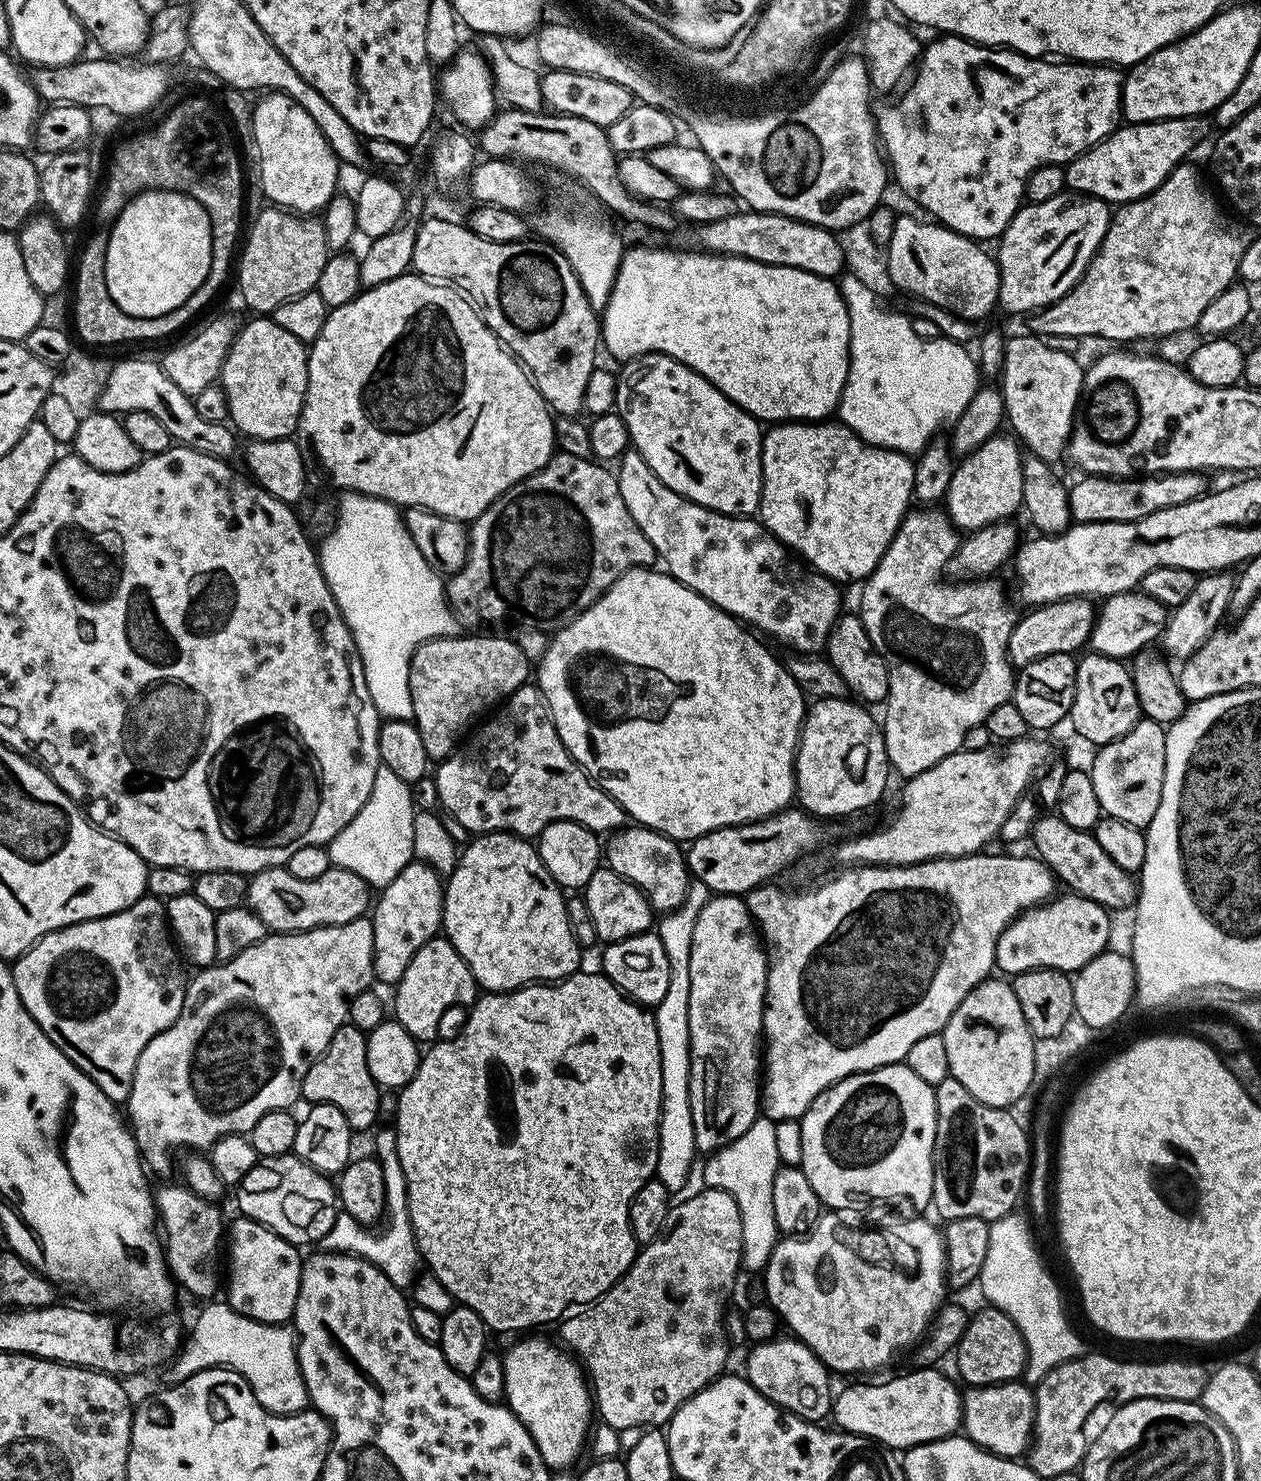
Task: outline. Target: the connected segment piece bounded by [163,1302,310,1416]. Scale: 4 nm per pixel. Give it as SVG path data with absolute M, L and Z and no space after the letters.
M216 1302L205 1303L201 1307L205 1308L197 1314L192 1333L189 1336L187 1333L183 1341L184 1353L180 1357L177 1355L163 1369L163 1383L168 1386L178 1384L204 1368L229 1368L246 1378L250 1390L254 1390L254 1398L258 1398L266 1411L277 1416L305 1411L310 1401L296 1357L297 1337L293 1329L283 1324L263 1324L254 1318L246 1318L235 1312L227 1302L212 1303Z

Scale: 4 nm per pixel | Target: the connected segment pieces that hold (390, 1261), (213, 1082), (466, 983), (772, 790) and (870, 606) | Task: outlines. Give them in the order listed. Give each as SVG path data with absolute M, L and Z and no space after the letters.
M388 1126L377 1134L376 1152L375 1155L384 1171L384 1203L386 1205L386 1219L383 1221L385 1224L380 1236L375 1236L368 1229L371 1227L354 1219L348 1212L341 1211L336 1217L334 1226L330 1226L330 1230L318 1241L318 1244L321 1249L330 1252L350 1252L354 1256L361 1256L363 1260L368 1260L374 1266L381 1268L386 1278L394 1282L394 1286L404 1290L416 1279L418 1275L416 1267L421 1267L422 1261L408 1213L408 1191L406 1178L402 1174L402 1162L398 1158L398 1138L395 1127Z
M361 918L349 924L329 924L322 928L312 928L308 932L277 932L264 937L262 942L242 950L234 958L216 962L203 970L197 971L188 981L188 989L182 1002L182 1010L178 1018L162 1034L150 1038L146 1050L138 1058L138 1066L134 1074L134 1086L126 1101L126 1116L130 1121L132 1135L140 1147L143 1163L153 1173L168 1172L172 1168L172 1151L175 1148L192 1148L188 1150L208 1150L216 1141L224 1136L251 1133L254 1122L262 1118L262 1114L270 1114L279 1108L288 1110L295 1100L301 1099L300 1087L310 1070L310 1066L326 1050L330 1038L334 1038L337 1030L346 1023L348 1004L359 992L369 991L373 983L372 955L374 954L374 930L372 921Z
M434 938L426 942L410 958L410 966L406 966L406 974L394 985L396 992L395 1019L407 1030L410 1035L416 1037L417 1041L432 1042L437 1039L436 1031L440 1028L440 1019L451 1010L455 1004L471 1006L478 999L478 985L472 976L470 966L454 950L454 946L447 938Z
M641 566L632 568L626 574L622 574L616 581L611 584L601 596L595 600L580 616L575 618L569 623L565 624L563 628L555 633L556 636L548 644L548 649L544 652L544 657L540 660L540 680L538 679L538 687L540 692L544 695L544 703L548 709L548 715L552 718L552 724L556 728L558 738L564 743L564 750L568 753L569 757L579 767L583 768L589 777L595 778L597 781L602 782L602 787L608 795L615 798L624 809L629 817L632 816L637 825L645 828L653 828L656 832L661 832L663 836L669 836L670 839L677 842L691 842L697 840L702 834L713 832L719 828L729 828L731 824L751 824L754 820L765 820L768 816L775 816L777 812L785 811L789 807L788 804L793 803L796 796L796 749L800 742L800 730L804 727L804 718L806 715L806 697L804 691L798 686L798 682L794 682L794 678L788 672L787 667L783 663L779 664L778 661L772 657L772 652L763 644L763 639L755 640L751 636L751 631L745 630L742 627L741 621L737 620L735 616L724 612L720 608L716 608L706 598L702 598L694 590L690 590L684 585L681 580L676 580L667 571L659 570L655 572L655 567Z
M909 511L908 515L900 521L900 529L894 534L894 538L888 544L888 549L882 554L878 566L863 581L860 592L860 609L858 615L864 624L866 634L870 638L872 647L876 649L884 658L888 666L888 694L886 705L888 709L882 716L882 731L884 734L884 749L888 755L888 763L891 771L896 772L903 778L911 778L930 770L938 762L942 762L948 756L957 755L964 748L964 739L971 728L979 728L984 723L984 719L994 710L994 706L1002 706L1009 703L1014 696L1014 668L1008 662L1008 639L1012 633L1014 615L1008 608L1004 608L1004 596L1000 593L998 585L992 578L984 578L979 582L949 582L943 584L940 575L945 575L948 561L955 554L956 549L961 544L961 537L958 536L957 529L950 523L947 515L940 512L916 512Z

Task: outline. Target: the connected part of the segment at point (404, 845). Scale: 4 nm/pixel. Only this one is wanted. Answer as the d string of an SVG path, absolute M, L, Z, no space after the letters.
M380 767L374 774L374 787L370 790L370 798L344 824L344 829L326 846L328 859L335 867L350 870L350 874L358 874L366 883L376 890L383 890L387 884L394 882L398 874L414 857L414 818L417 806L412 800L412 786L402 782L394 770Z

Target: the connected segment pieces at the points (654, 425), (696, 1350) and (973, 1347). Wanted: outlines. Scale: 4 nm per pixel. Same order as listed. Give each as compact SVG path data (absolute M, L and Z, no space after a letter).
M647 352L644 356L639 356L633 360L623 361L616 377L616 406L615 411L620 413L620 417L626 422L626 430L631 447L639 452L640 456L648 465L652 473L658 477L670 490L674 490L678 495L693 500L695 504L700 504L703 508L708 508L711 512L721 512L727 516L751 517L760 507L760 489L764 486L764 475L762 474L762 424L755 416L746 410L742 410L733 400L726 398L722 390L718 390L702 374L690 370L682 362L678 362L669 356L663 356L657 352Z
M707 1186L693 1196L685 1195L681 1204L673 1203L668 1209L668 1217L664 1223L664 1231L637 1251L636 1260L626 1270L626 1274L598 1300L593 1300L583 1310L573 1311L559 1321L559 1343L567 1351L577 1357L590 1381L594 1397L594 1408L603 1423L615 1428L617 1432L627 1433L627 1428L644 1430L649 1426L667 1425L668 1419L678 1410L678 1406L686 1403L694 1394L707 1388L717 1376L725 1371L724 1363L728 1360L728 1336L724 1333L724 1307L728 1304L728 1295L736 1284L736 1271L741 1271L740 1251L742 1250L742 1214L738 1210L738 1202L726 1194L726 1190L718 1190Z
M984 1306L980 1313L973 1315L969 1319L966 1326L966 1334L962 1334L962 1338L957 1342L954 1349L954 1357L956 1356L956 1368L960 1371L959 1379L965 1380L965 1385L979 1386L982 1384L1007 1384L1016 1382L1024 1375L1025 1368L1028 1367L1028 1351L1026 1350L1026 1342L1022 1338L1022 1334L1018 1330L1018 1326L1014 1326L1014 1322L1002 1310L991 1306Z

